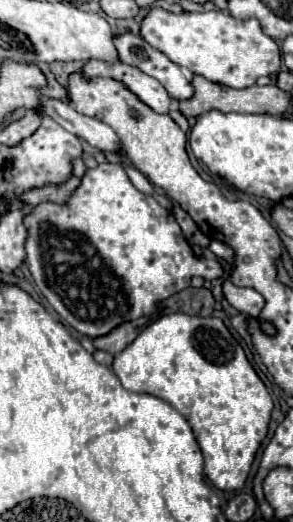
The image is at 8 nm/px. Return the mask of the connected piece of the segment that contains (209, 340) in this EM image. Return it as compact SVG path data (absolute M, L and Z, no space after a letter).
M183 312L165 314L149 324L133 344L129 344L123 352L115 356L113 370L125 390L157 396L169 402L181 416L185 416L203 452L205 476L215 488L227 492L243 488L255 454L261 442L267 438L273 400L265 384L247 362L243 348L233 340L219 318L201 318Z

